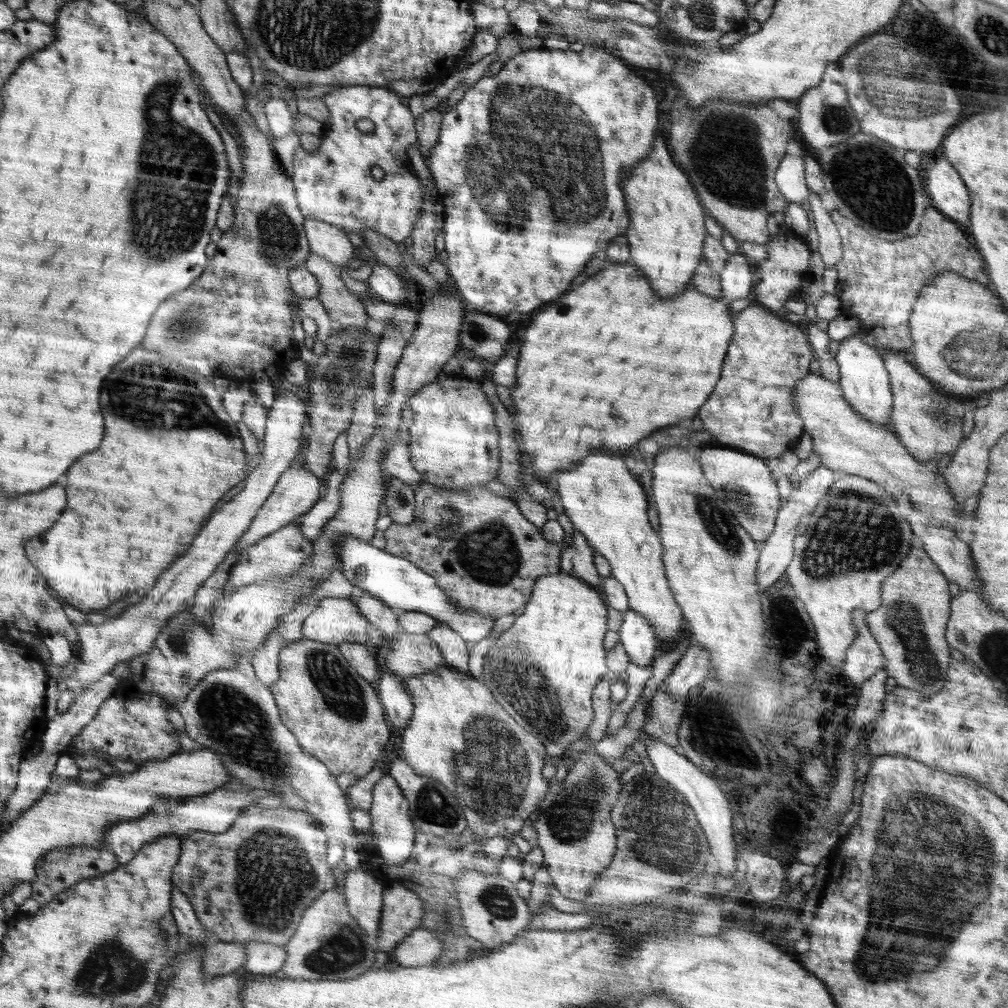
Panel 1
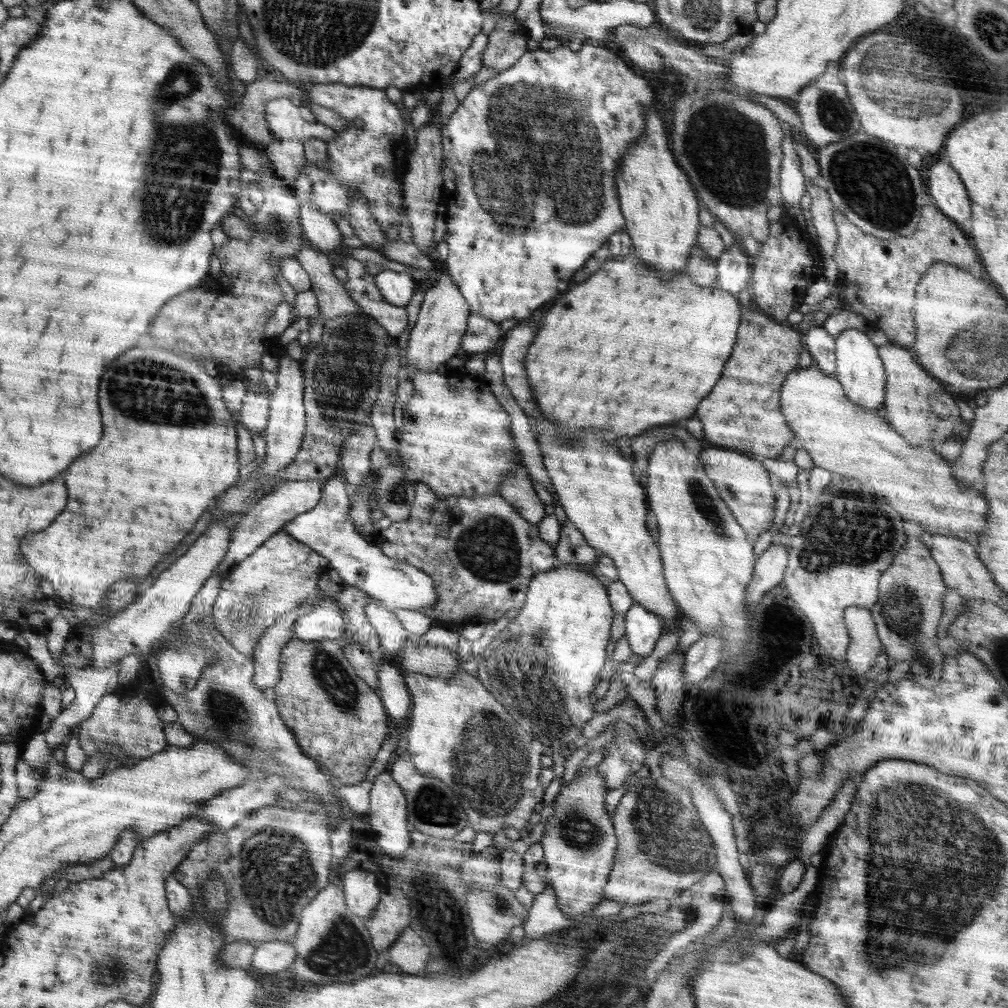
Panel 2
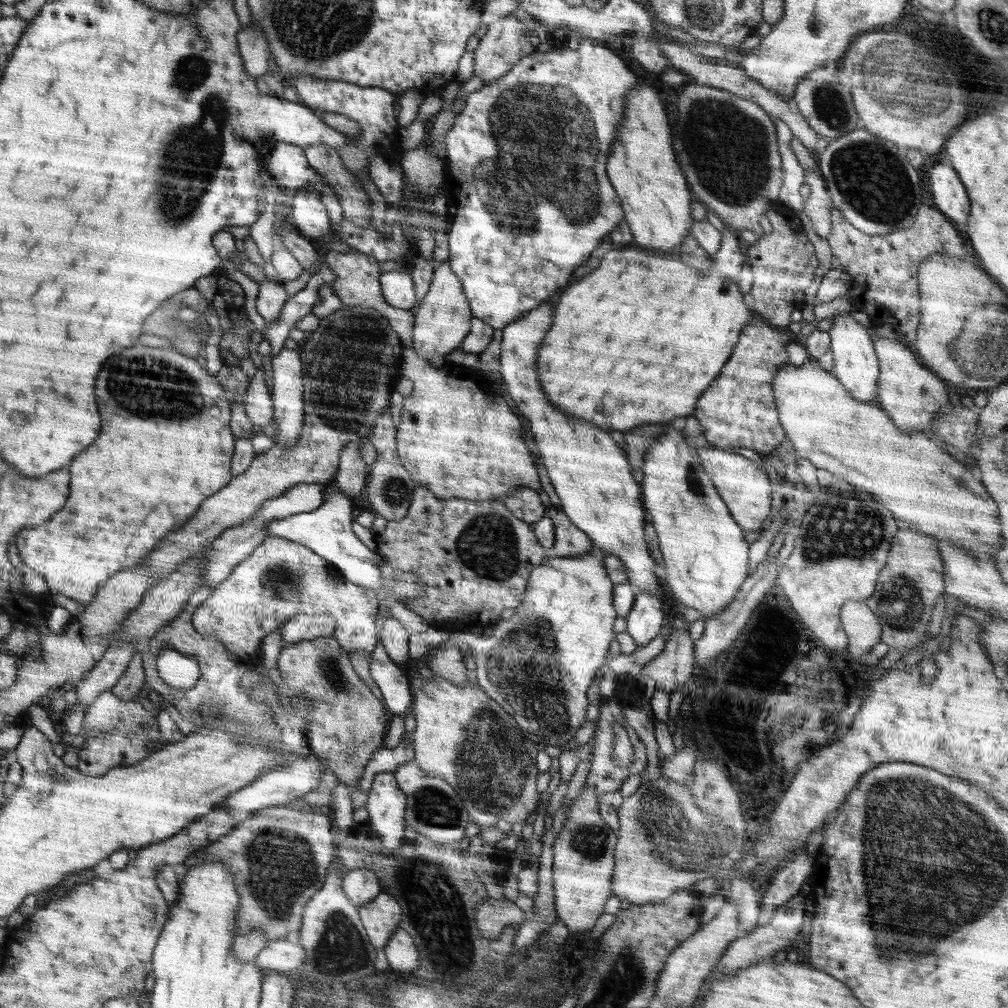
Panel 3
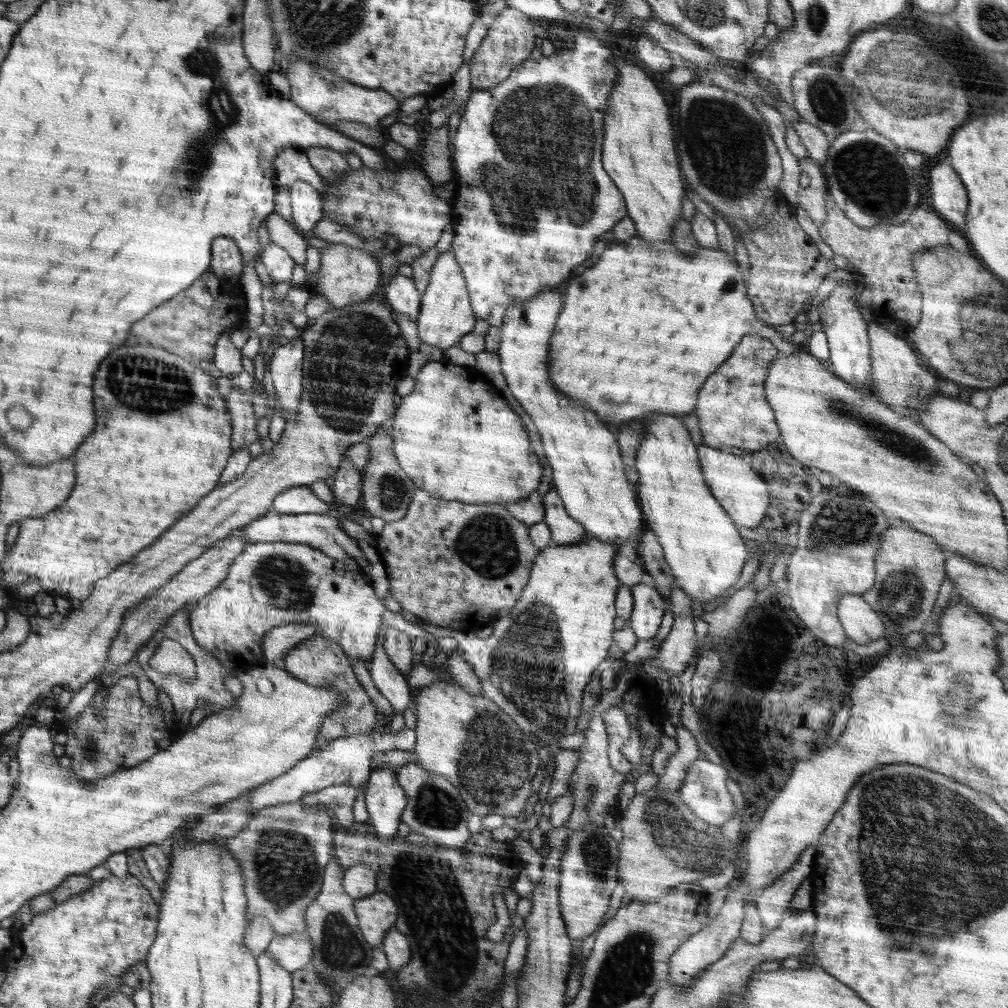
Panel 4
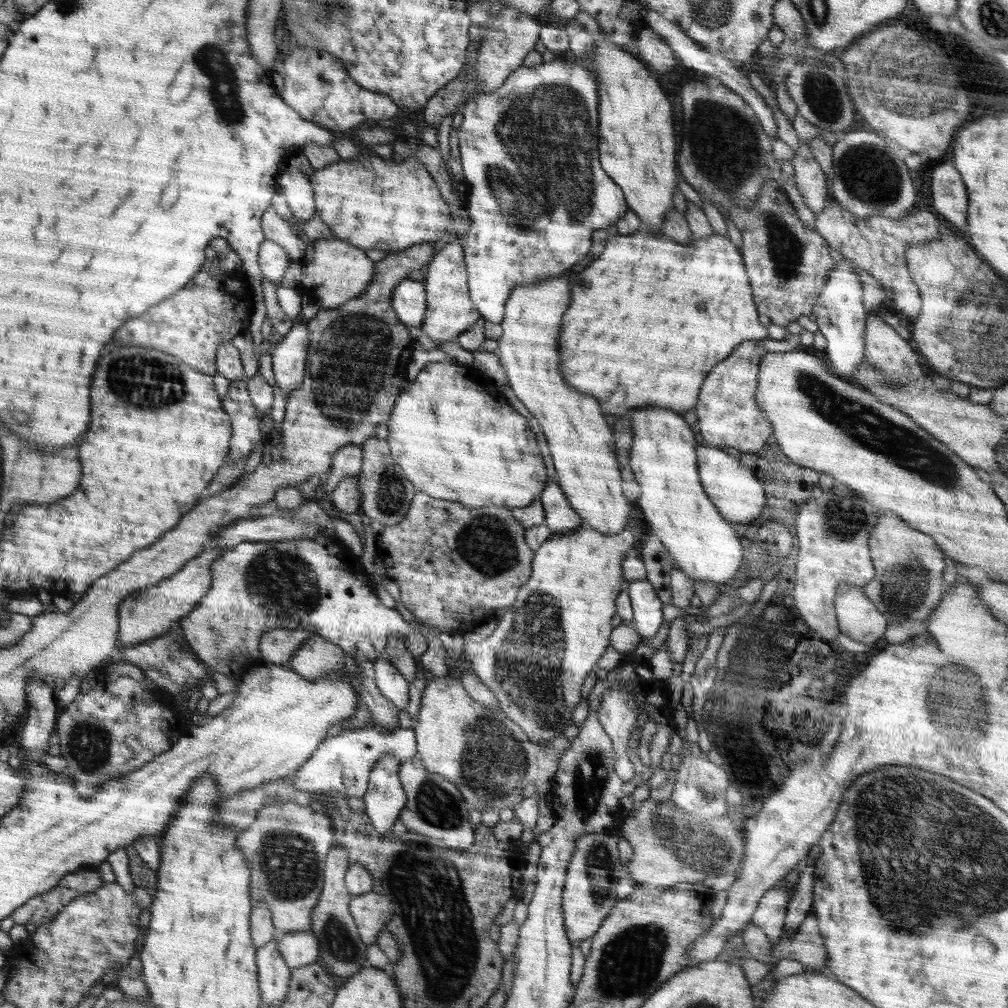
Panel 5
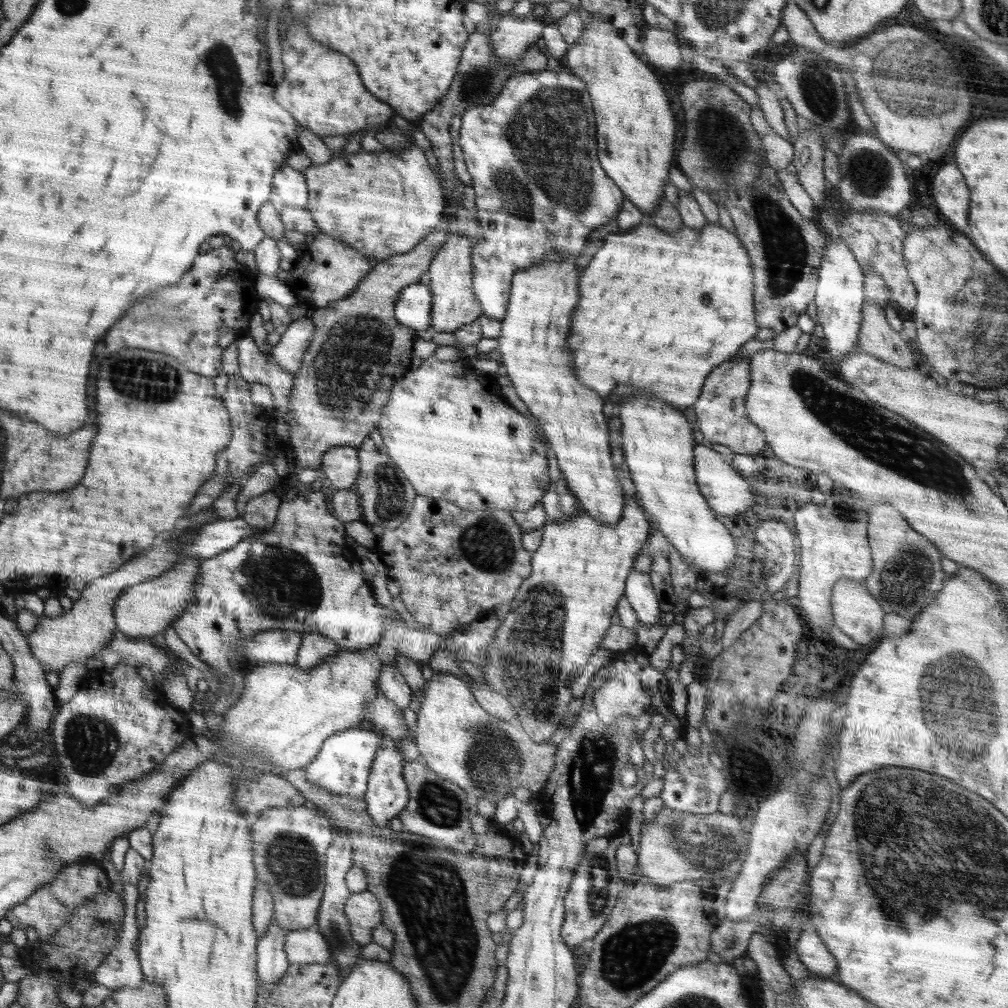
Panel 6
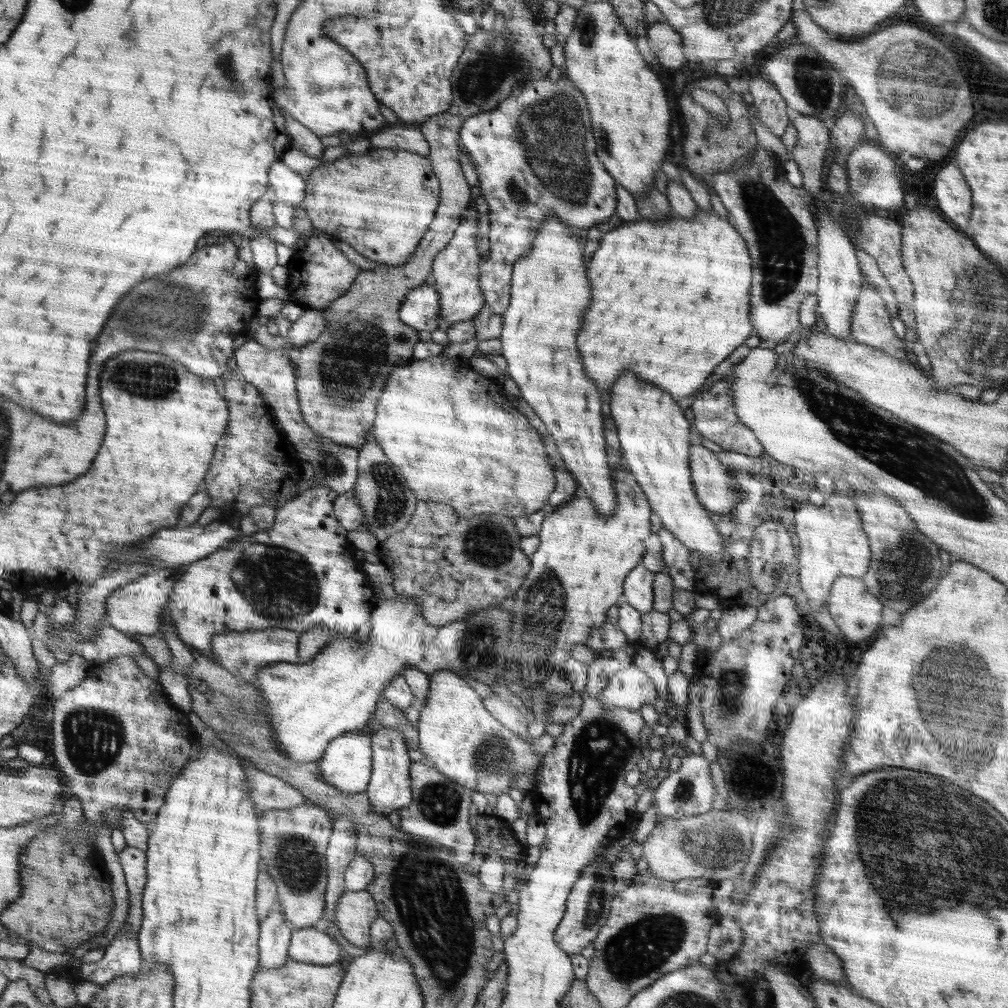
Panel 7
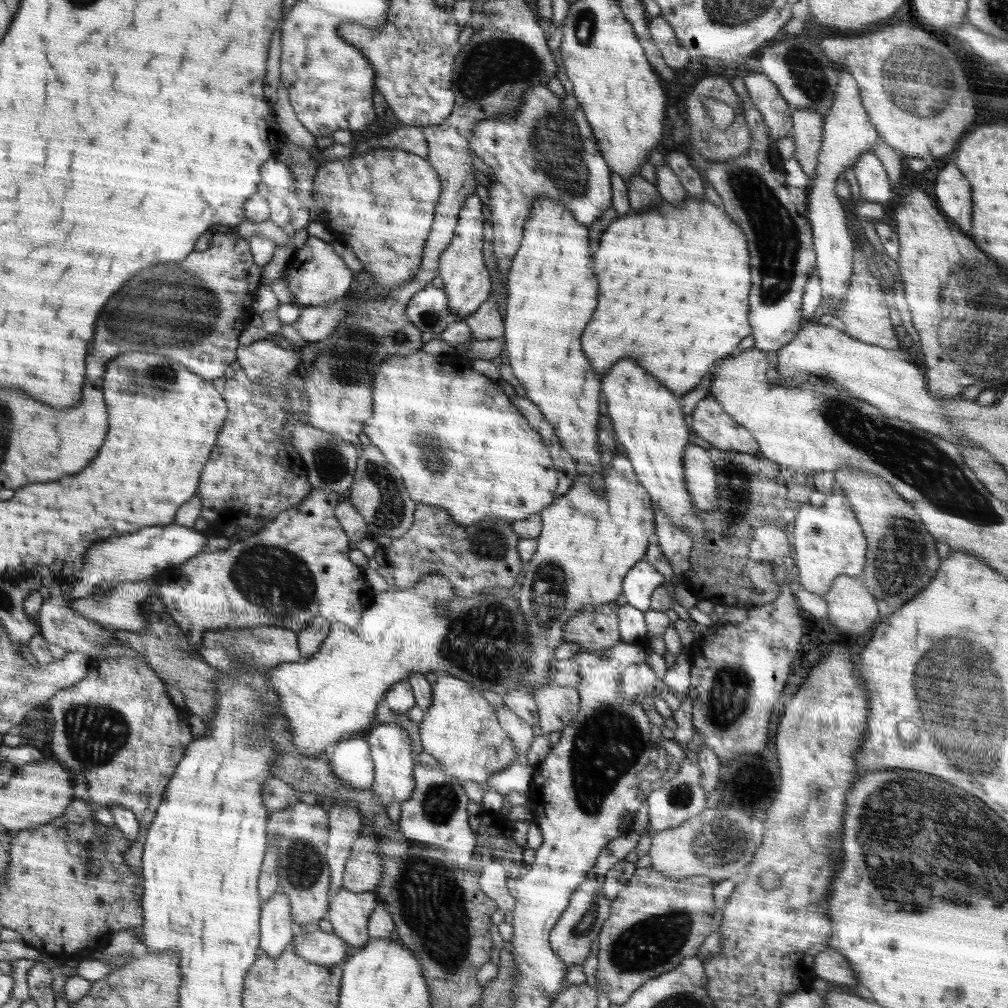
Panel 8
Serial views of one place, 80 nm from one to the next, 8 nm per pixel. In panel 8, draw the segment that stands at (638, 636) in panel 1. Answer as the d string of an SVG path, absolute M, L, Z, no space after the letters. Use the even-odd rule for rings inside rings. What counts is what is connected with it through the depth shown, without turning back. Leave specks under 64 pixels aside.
M642 559L626 573L622 594L630 606L646 612L650 610L651 594L665 582L668 582L668 578Z

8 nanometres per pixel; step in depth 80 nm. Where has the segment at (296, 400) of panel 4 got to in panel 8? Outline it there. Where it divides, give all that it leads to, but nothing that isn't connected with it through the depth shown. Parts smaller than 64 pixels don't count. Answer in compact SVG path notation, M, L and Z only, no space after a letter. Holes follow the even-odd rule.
M344 299L328 301L318 306L303 307L293 324L297 333L307 342L314 343L328 338L349 315Z

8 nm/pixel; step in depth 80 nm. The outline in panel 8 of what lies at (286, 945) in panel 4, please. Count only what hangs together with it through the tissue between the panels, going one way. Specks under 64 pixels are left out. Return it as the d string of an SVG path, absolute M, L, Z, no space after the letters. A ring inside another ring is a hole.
M318 927L312 928L312 930L309 929L295 933L292 942L295 944L295 951L298 956L305 958L307 961L324 966L343 963L350 953L348 944L339 936L336 936L334 933L329 934L323 932Z

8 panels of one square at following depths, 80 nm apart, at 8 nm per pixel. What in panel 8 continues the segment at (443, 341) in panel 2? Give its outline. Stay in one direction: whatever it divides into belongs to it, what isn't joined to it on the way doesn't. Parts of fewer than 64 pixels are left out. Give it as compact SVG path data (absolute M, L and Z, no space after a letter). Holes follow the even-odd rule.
M474 193L466 197L458 215L455 236L438 259L438 277L443 282L442 290L448 300L448 309L452 316L457 314L461 320L476 312L492 293L491 277L482 258L482 243L485 241L482 232L486 220L484 210L478 195Z

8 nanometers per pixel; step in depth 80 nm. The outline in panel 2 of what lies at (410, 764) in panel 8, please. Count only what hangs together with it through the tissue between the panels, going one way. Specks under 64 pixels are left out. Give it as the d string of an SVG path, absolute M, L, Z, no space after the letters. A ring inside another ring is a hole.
M388 770L376 776L369 792L369 799L370 810L366 815L371 823L371 832L377 837L377 843L390 858L398 859L402 857L412 844L409 833L412 828L408 823L406 797L402 788L391 778Z

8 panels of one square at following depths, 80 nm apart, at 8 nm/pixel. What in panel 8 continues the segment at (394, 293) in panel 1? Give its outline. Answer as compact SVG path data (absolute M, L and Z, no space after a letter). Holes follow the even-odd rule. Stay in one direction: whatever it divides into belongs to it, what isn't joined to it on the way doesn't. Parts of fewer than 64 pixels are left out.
M430 284L410 300L406 307L408 320L421 334L441 334L452 323L447 303L443 290Z

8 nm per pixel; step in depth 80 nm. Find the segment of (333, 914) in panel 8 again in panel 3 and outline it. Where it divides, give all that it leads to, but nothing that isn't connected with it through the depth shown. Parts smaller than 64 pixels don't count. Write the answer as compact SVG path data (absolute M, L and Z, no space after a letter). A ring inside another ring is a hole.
M381 892L369 903L356 908L361 923L375 949L382 949L399 928L401 906L387 893Z

